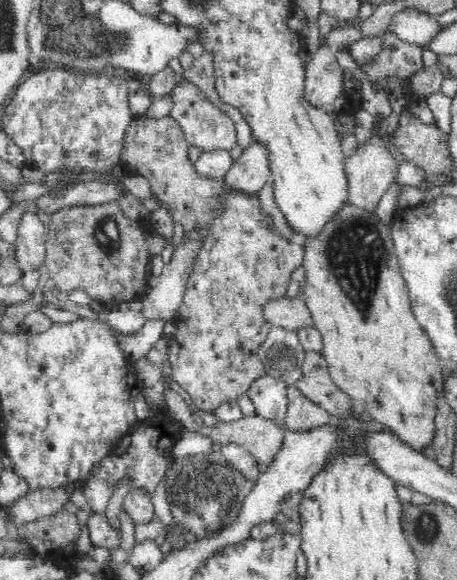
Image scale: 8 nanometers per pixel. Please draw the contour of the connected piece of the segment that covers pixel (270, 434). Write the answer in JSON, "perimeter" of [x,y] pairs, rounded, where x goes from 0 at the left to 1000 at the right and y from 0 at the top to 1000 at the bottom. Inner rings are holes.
{"perimeter":[[[534,717],[503,728],[475,728],[468,736],[438,731],[440,748],[462,753],[468,764],[523,766],[562,793],[591,802],[597,786],[621,762],[621,740],[613,728],[575,717]]]}

